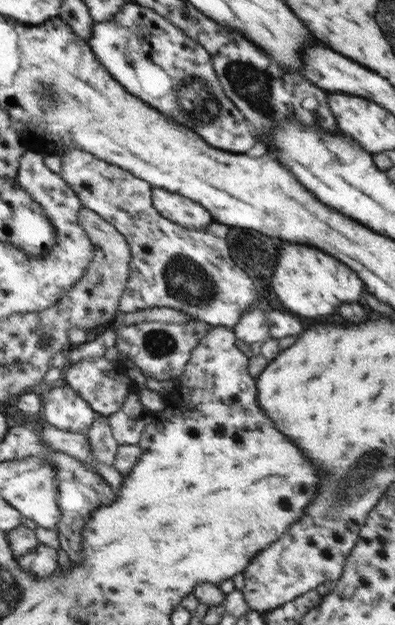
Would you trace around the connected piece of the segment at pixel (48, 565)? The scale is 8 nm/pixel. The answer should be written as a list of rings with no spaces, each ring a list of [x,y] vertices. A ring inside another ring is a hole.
[[[41,543],[35,552],[19,557],[19,565],[35,578],[49,578],[57,574],[60,568],[60,552],[53,546]]]

